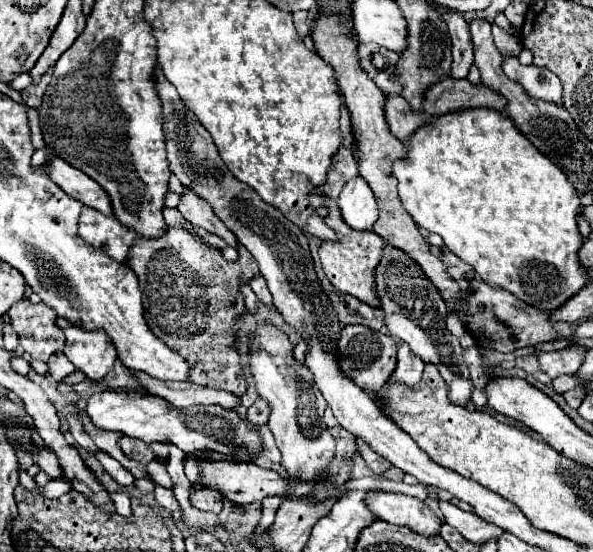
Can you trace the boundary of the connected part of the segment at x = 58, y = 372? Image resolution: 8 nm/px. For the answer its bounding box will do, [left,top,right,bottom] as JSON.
[47,352,73,382]

